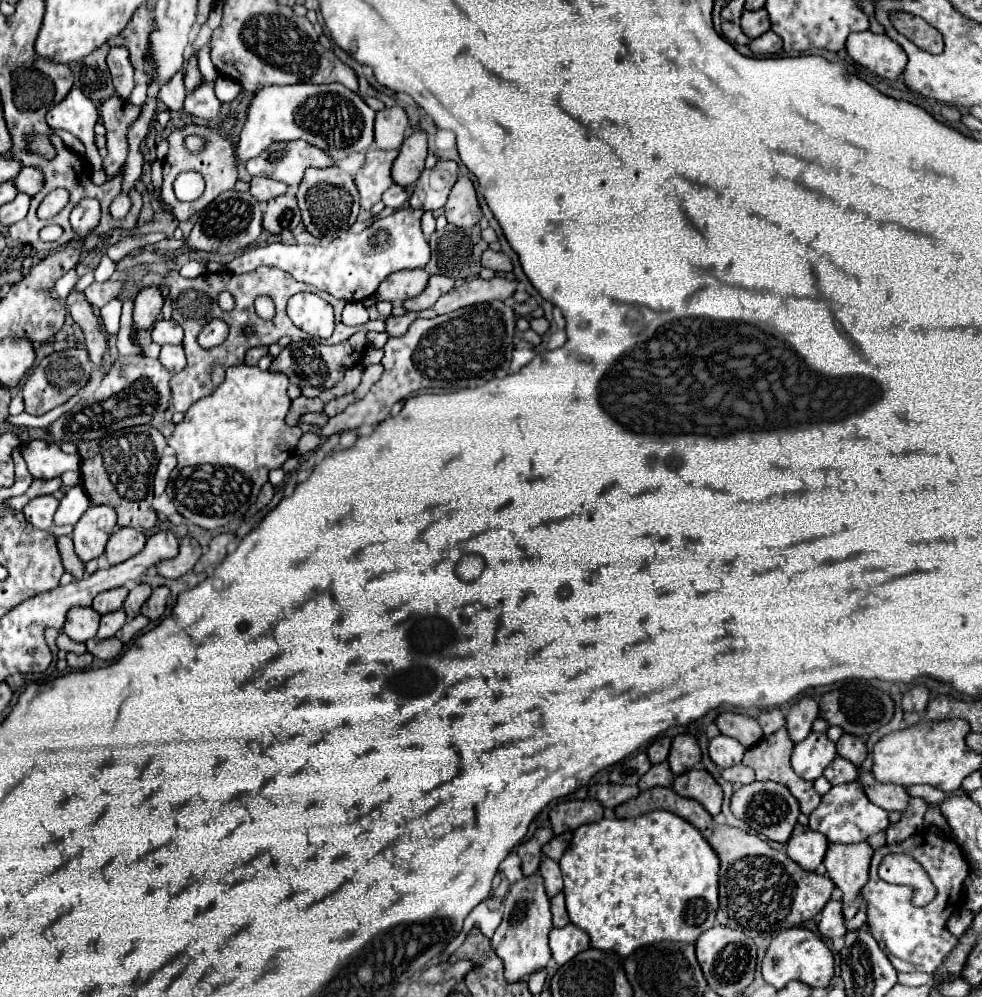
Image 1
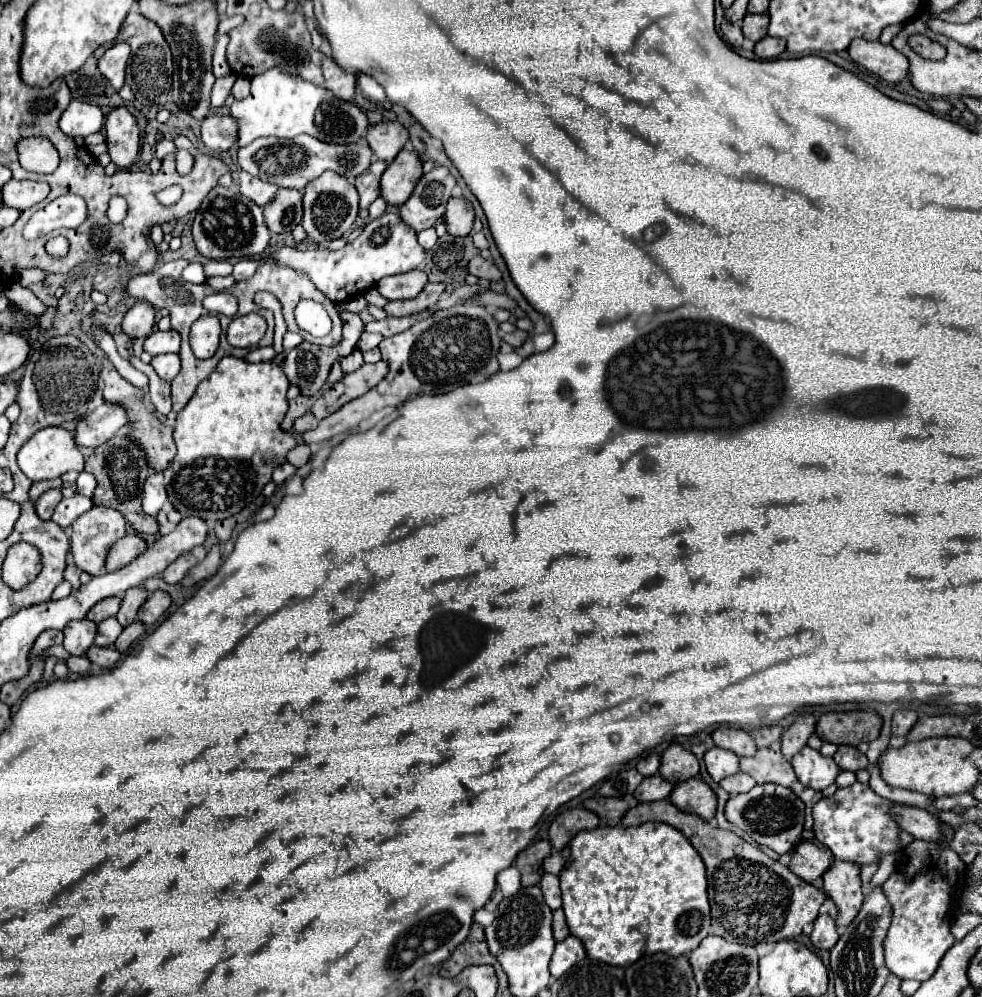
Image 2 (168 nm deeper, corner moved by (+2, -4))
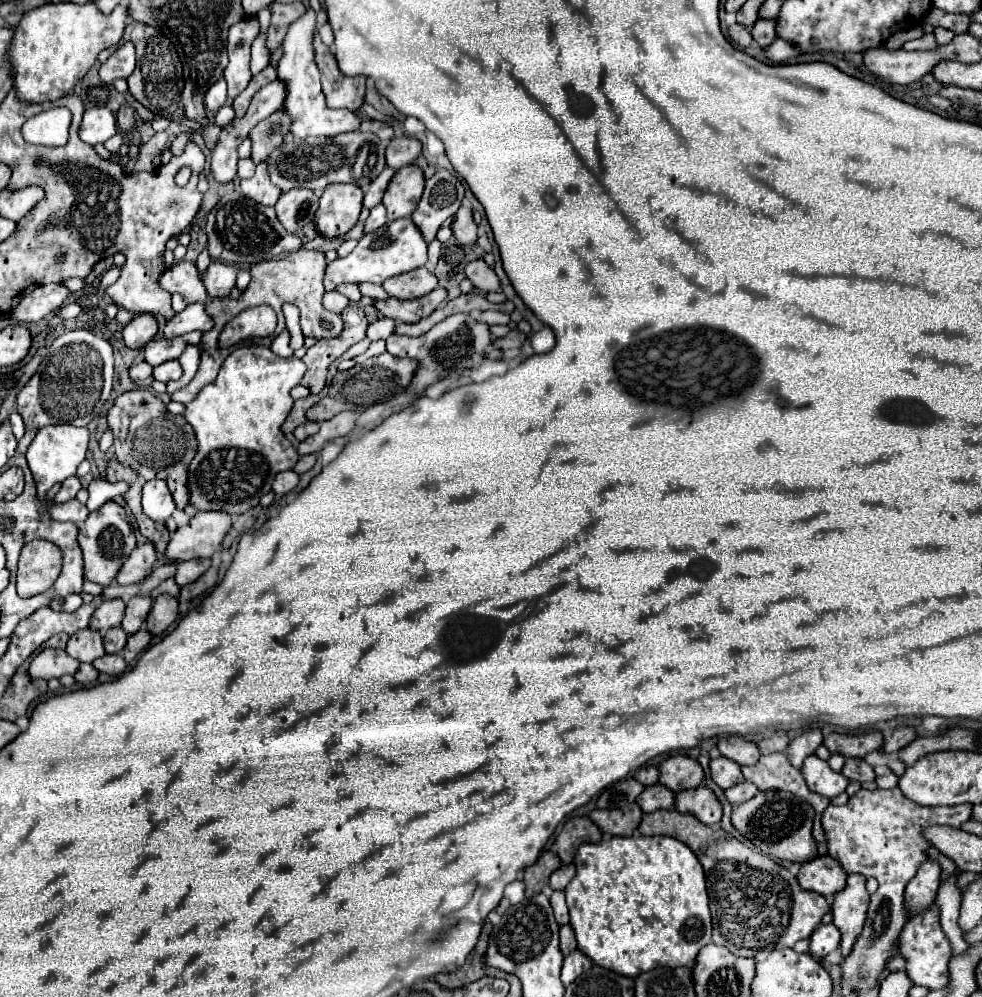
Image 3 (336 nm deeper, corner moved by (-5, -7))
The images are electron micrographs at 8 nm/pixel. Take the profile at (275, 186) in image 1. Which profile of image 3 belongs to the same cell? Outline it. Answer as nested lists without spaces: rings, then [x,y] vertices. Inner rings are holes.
[[[265,162],[257,164],[255,174],[251,178],[241,180],[241,192],[245,196],[249,196],[251,200],[257,200],[259,204],[265,204],[265,206],[275,206],[281,196],[281,190],[277,186],[273,186],[269,180]]]

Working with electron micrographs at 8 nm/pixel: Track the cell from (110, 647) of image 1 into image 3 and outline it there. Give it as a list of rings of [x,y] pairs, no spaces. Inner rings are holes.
[[[105,654],[93,662],[93,666],[99,672],[105,672],[109,676],[121,676],[127,670],[127,664],[121,654]]]

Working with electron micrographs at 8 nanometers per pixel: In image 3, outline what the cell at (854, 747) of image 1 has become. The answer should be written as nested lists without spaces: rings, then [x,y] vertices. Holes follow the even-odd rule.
[[[847,758],[841,774],[847,780],[855,780],[855,782],[871,782],[871,780],[875,780],[873,768],[861,758]]]

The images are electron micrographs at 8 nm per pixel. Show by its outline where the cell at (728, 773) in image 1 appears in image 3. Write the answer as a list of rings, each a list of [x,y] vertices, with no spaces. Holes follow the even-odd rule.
[[[741,782],[741,784],[725,790],[725,798],[731,802],[731,806],[739,806],[739,804],[751,800],[757,792],[759,792],[759,790],[755,788],[755,784],[751,784],[751,782]]]

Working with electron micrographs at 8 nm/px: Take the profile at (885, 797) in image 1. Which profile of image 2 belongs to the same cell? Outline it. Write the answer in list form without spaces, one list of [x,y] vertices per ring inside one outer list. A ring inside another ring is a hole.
[[[896,803],[892,809],[892,817],[900,825],[900,829],[908,831],[916,839],[924,839],[924,841],[940,839],[940,821],[924,809]]]

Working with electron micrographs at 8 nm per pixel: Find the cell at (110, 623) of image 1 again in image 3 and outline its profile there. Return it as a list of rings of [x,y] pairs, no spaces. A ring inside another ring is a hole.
[[[111,628],[105,632],[103,644],[107,654],[119,654],[125,648],[125,642],[127,642],[127,632],[123,628]]]

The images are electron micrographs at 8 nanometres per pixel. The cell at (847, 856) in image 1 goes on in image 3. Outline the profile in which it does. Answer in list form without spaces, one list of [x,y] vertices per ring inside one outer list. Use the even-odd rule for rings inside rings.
[[[849,874],[847,886],[835,894],[835,902],[831,906],[833,924],[841,932],[843,958],[851,952],[857,934],[861,934],[867,908],[869,908],[869,892],[865,888],[865,876]]]

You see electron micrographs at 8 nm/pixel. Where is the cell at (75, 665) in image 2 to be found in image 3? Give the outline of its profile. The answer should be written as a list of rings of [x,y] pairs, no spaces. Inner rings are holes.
[[[81,664],[79,666],[79,670],[75,672],[75,682],[79,682],[79,684],[85,684],[85,682],[93,682],[95,678],[97,678],[97,670],[91,666],[91,664]]]

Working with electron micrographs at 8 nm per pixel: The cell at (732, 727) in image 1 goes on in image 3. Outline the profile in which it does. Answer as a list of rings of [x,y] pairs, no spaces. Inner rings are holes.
[[[727,736],[727,738],[721,738],[719,744],[717,744],[721,756],[729,758],[729,760],[735,760],[739,766],[749,766],[749,764],[757,764],[759,760],[759,748],[749,742],[749,740],[743,740],[741,736]]]

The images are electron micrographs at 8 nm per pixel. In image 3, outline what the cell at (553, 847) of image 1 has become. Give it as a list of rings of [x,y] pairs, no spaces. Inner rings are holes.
[[[571,864],[571,866],[561,866],[561,868],[559,868],[557,872],[553,872],[553,876],[551,876],[551,890],[565,890],[573,876],[575,876],[573,864]]]

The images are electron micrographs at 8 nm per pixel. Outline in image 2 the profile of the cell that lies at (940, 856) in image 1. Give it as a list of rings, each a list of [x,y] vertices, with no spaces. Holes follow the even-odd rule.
[[[930,865],[914,877],[906,877],[902,871],[894,871],[888,881],[882,883],[882,891],[894,909],[892,929],[888,929],[884,939],[886,965],[900,979],[926,981],[934,975],[940,959],[956,941],[948,919],[954,911],[950,883],[938,867]]]

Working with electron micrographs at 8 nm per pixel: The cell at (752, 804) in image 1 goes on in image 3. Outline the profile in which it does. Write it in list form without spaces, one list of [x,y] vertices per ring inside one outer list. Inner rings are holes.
[[[759,792],[749,802],[743,802],[733,810],[733,826],[743,838],[753,842],[763,854],[789,860],[789,862],[809,862],[819,856],[817,842],[811,834],[813,830],[813,810],[809,804],[789,792]]]

